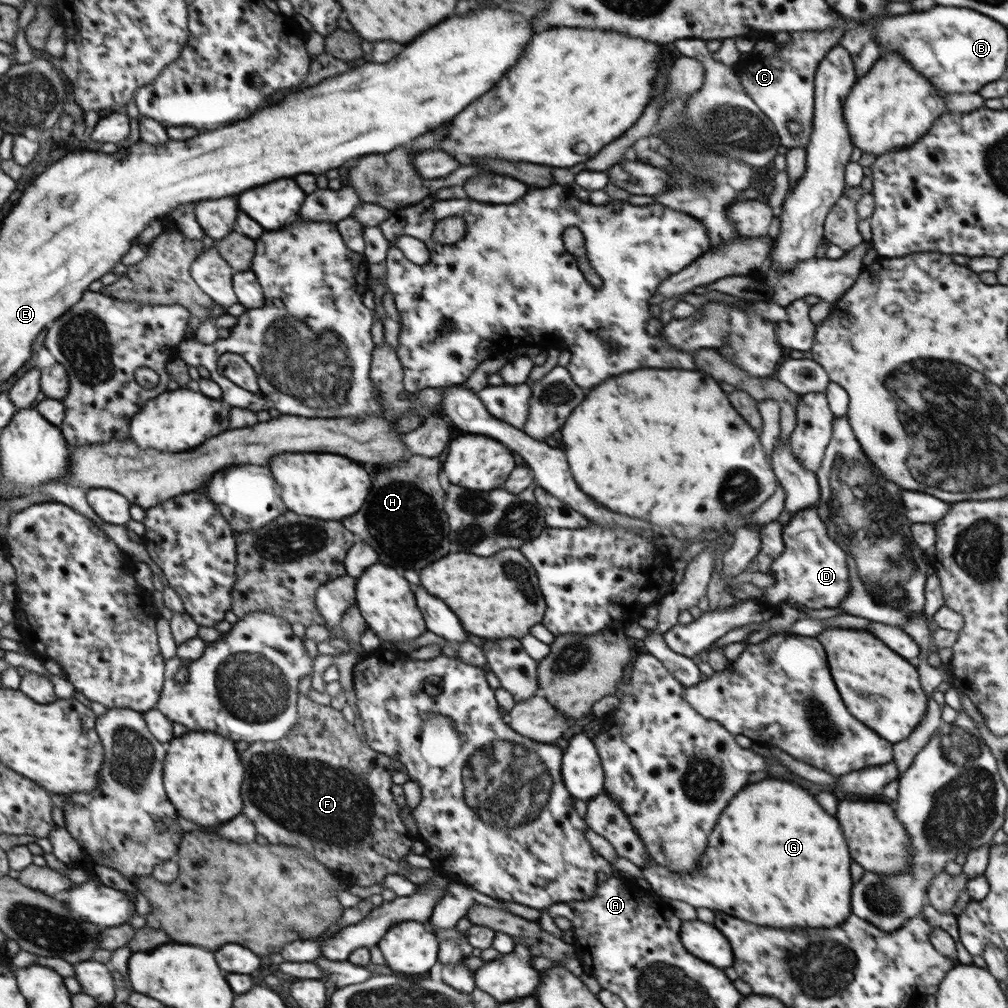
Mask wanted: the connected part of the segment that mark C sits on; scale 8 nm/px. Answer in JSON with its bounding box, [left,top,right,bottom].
[734,25,845,149]

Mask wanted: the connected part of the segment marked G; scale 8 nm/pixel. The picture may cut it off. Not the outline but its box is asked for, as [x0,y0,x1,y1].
[641,780,852,928]

